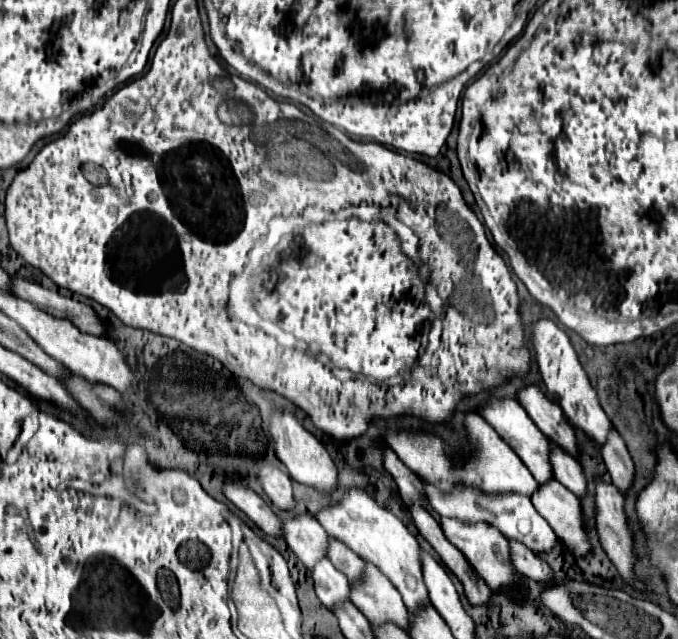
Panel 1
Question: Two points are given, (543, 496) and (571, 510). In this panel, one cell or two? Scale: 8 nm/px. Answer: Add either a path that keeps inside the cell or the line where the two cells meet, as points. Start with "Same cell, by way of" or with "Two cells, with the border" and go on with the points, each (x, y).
Same cell, by way of (557, 504)

